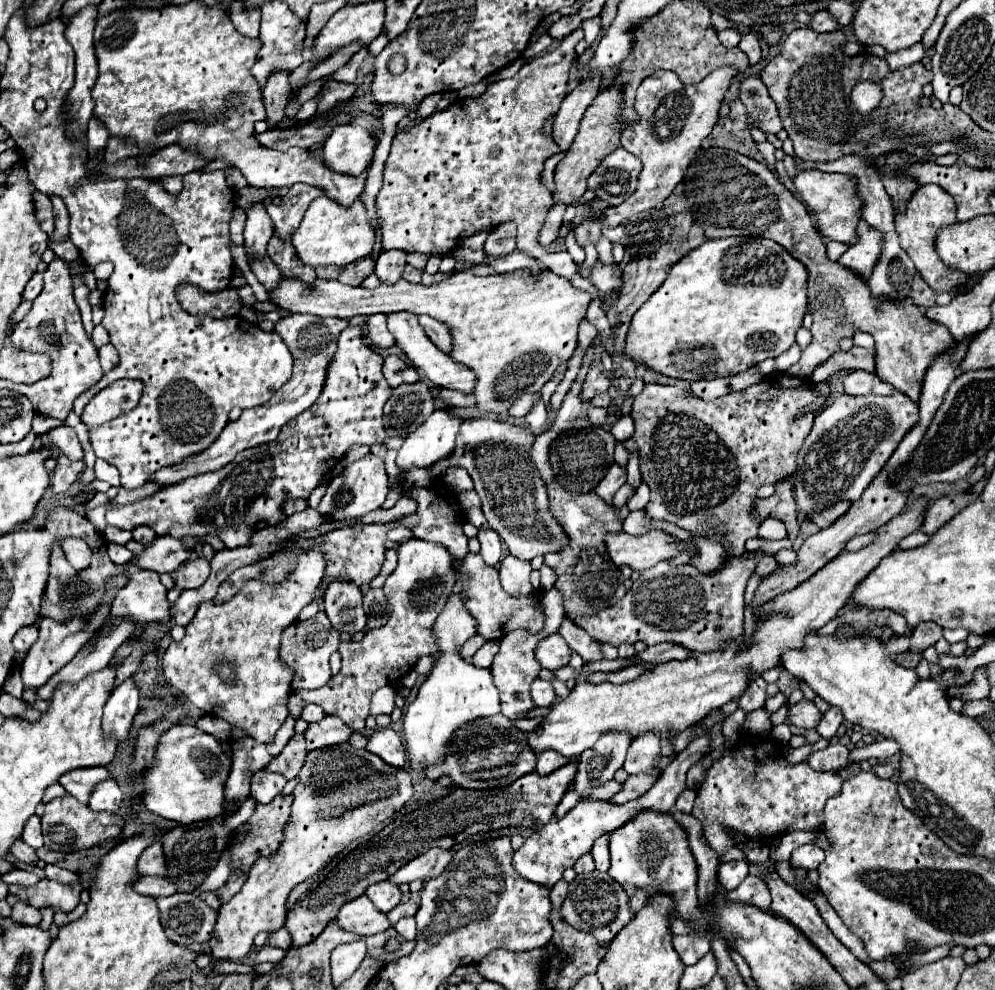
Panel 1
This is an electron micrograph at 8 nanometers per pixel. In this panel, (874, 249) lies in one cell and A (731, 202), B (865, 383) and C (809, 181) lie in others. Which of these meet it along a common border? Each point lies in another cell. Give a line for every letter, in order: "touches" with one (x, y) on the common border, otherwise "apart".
A: touches (851, 271)
B: apart
C: touches (857, 234)

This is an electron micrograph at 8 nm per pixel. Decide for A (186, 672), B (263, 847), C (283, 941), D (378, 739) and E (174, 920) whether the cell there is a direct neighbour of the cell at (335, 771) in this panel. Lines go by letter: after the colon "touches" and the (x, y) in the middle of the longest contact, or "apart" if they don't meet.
A: apart
B: touches (271, 856)
C: touches (276, 929)
D: touches (398, 768)
E: touches (214, 926)

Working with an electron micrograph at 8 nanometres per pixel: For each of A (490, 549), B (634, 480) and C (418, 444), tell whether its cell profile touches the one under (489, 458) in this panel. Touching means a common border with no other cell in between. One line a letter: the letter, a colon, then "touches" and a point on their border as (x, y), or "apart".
A: touches (500, 538)
B: apart
C: touches (454, 445)

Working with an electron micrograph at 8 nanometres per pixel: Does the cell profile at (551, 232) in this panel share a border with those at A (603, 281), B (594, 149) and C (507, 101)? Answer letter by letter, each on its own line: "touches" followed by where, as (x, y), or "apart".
A: apart
B: touches (560, 204)
C: touches (541, 227)

